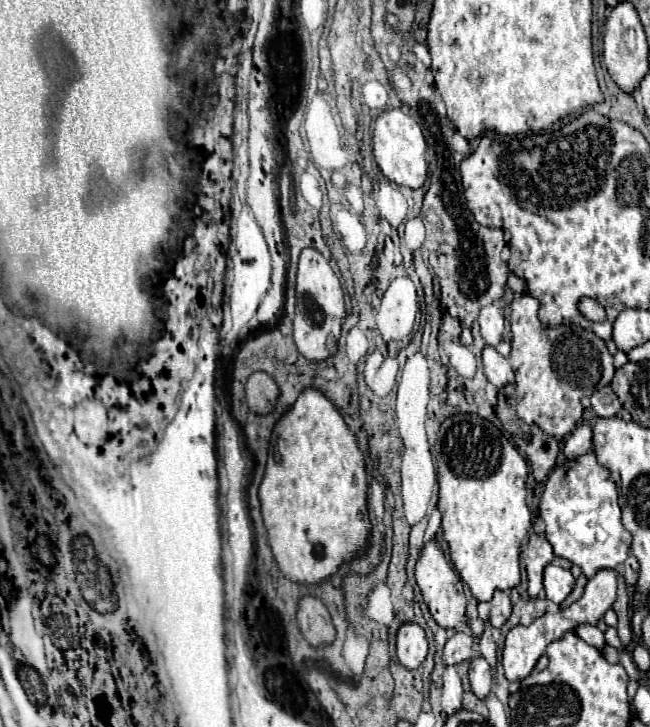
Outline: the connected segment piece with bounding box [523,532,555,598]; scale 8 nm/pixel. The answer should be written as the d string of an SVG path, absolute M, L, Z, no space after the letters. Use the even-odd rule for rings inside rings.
M531 534L529 542L523 550L523 560L527 566L527 576L529 576L529 596L537 598L539 592L543 590L543 570L545 566L553 560L553 548L545 540L545 534Z

